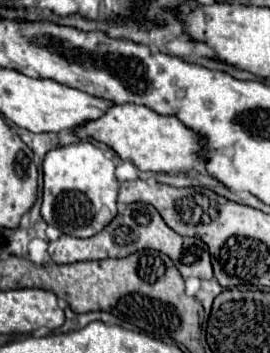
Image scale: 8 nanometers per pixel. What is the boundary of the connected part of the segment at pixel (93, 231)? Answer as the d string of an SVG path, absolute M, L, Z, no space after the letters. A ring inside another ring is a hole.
M79 141L47 151L43 159L41 203L41 217L47 225L71 237L93 237L117 215L117 191L119 181L115 177L115 163L107 159L97 145Z

